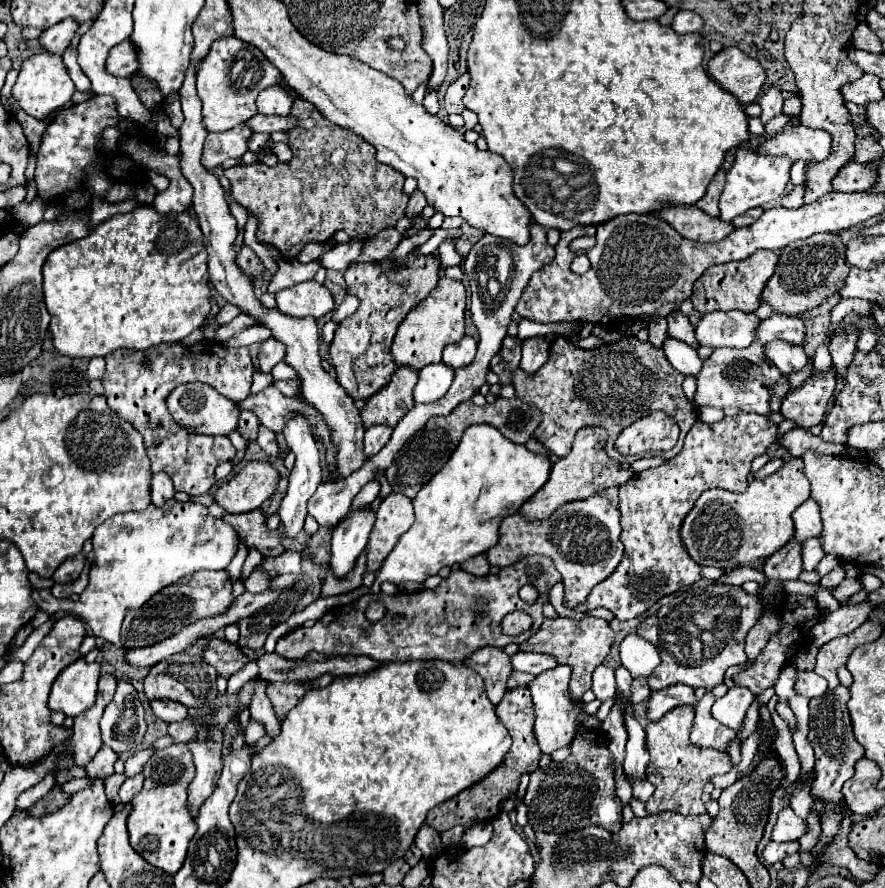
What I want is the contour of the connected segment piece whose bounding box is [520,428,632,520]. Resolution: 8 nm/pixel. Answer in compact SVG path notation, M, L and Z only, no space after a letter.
M600 428L580 430L576 434L570 454L552 464L548 484L544 484L544 488L540 488L540 492L536 492L536 496L532 496L532 500L528 500L528 504L524 504L524 508L520 508L520 514L526 520L546 520L560 506L564 506L568 502L586 500L592 494L600 494L602 490L610 488L610 486L620 486L626 480L630 480L632 470L624 470L616 460L606 456L604 440L606 440L606 436L604 436L604 430L600 430Z

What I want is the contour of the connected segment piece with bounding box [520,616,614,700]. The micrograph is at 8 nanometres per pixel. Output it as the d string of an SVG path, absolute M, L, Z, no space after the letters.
M546 618L544 624L534 632L526 642L520 644L520 650L526 652L538 652L538 654L548 654L556 658L558 664L568 664L572 668L572 678L570 678L570 698L580 700L586 690L590 690L592 684L592 672L598 664L604 662L610 644L614 640L614 632L610 624L602 618L586 618L586 620L574 620L574 618Z

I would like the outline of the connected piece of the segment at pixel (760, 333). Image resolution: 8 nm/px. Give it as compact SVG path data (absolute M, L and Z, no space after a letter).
M772 314L770 318L762 320L756 328L754 340L760 342L762 346L766 346L772 340L784 340L796 346L804 346L808 342L804 320L796 316L780 316L780 314Z

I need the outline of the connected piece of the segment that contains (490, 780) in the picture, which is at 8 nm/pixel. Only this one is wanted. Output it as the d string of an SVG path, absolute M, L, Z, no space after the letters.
M528 688L508 690L504 694L504 698L500 700L500 704L496 704L496 714L498 714L498 718L502 720L502 724L508 728L508 732L512 736L512 746L510 746L504 762L500 766L496 766L480 782L476 782L470 788L462 790L460 794L456 794L454 798L446 800L444 804L438 804L436 808L432 808L428 812L426 824L432 826L434 830L444 832L444 830L450 830L450 828L454 828L458 824L466 826L472 820L482 820L482 822L494 820L494 816L498 816L498 812L500 812L500 804L512 792L518 790L520 776L524 772L534 772L538 768L538 760L540 760L542 752L540 752L540 748L536 744L536 738L534 738L534 708L532 708L532 698L530 698Z

